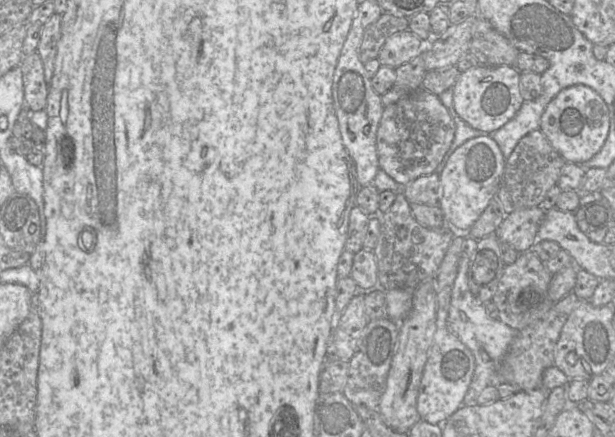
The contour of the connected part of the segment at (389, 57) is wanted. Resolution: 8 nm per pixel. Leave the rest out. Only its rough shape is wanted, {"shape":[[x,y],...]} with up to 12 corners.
{"shape":[[407,29],[387,38],[377,60],[395,69],[423,52]]}

